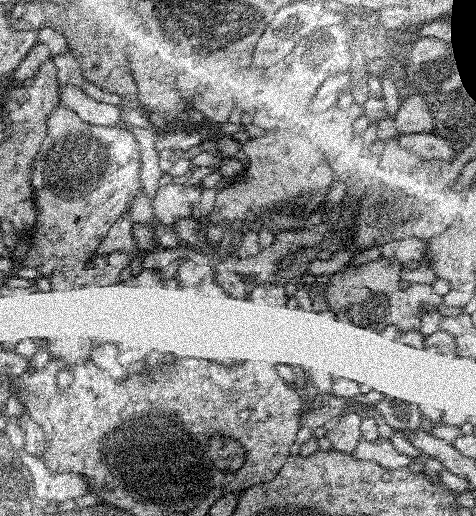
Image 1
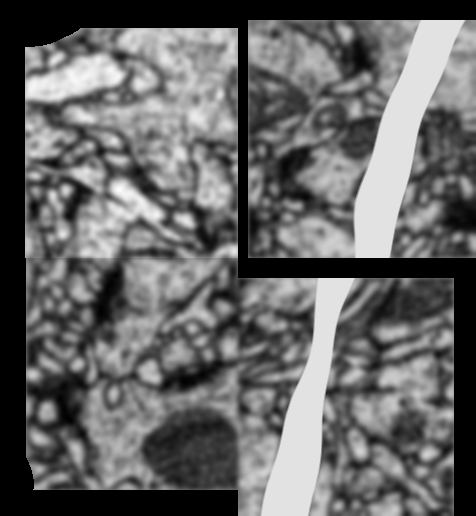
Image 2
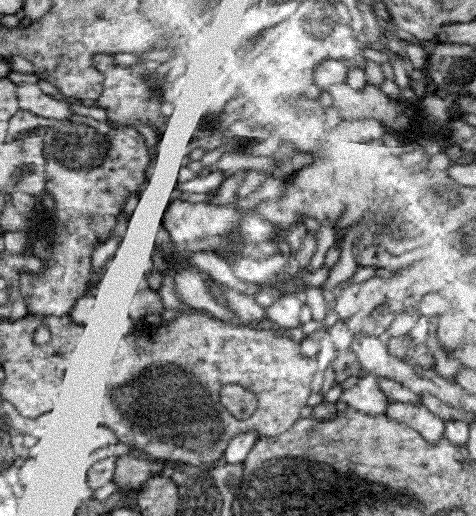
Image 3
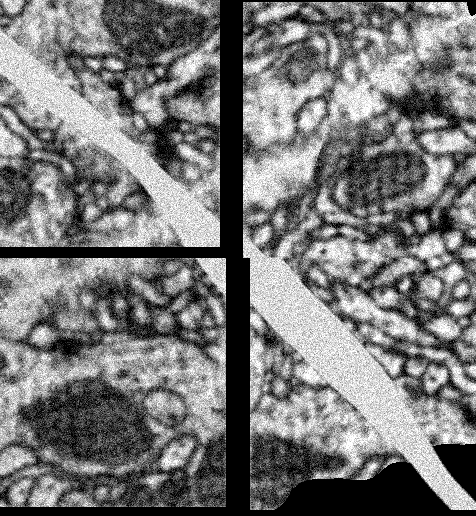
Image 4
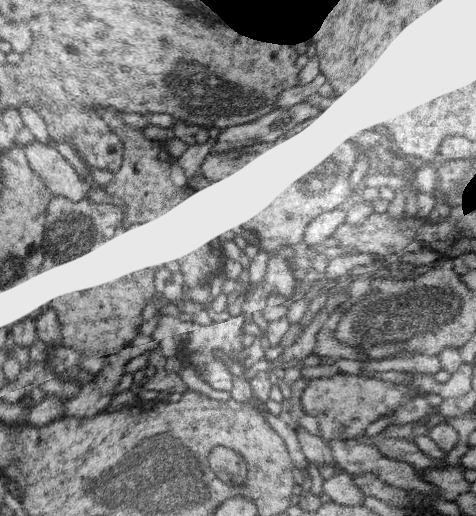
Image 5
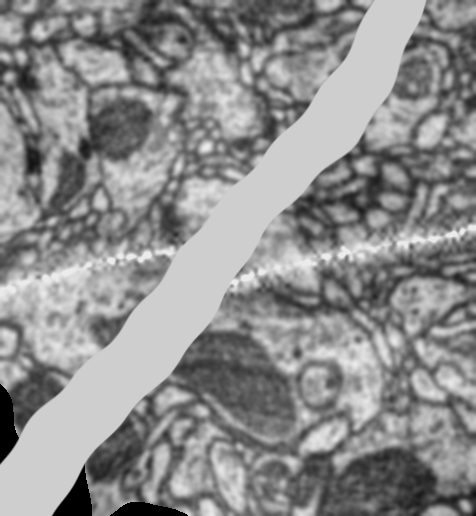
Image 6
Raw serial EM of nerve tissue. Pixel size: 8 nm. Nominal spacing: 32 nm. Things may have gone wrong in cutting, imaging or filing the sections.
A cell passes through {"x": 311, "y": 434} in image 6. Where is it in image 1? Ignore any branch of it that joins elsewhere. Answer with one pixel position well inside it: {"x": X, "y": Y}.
{"x": 222, "y": 510}

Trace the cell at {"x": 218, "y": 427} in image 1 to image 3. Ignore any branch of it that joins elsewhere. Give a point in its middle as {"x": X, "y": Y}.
{"x": 159, "y": 392}

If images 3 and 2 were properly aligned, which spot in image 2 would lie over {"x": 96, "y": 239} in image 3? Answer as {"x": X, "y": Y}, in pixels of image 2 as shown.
{"x": 165, "y": 317}

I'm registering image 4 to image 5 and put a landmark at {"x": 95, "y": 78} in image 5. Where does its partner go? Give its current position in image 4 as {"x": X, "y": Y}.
{"x": 63, "y": 27}

